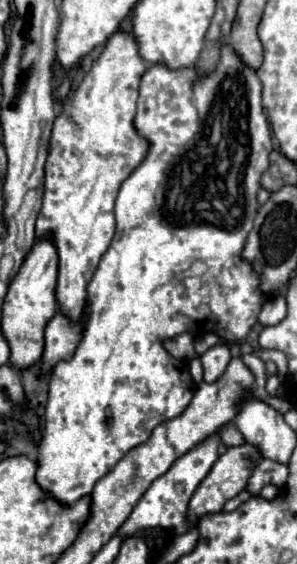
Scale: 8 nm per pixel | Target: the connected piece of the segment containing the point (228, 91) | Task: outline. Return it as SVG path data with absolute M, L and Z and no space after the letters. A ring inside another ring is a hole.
M228 46L222 48L222 56L220 56L220 64L216 68L216 72L212 76L208 76L208 80L196 80L196 70L194 68L182 68L182 70L168 70L164 68L164 64L154 64L152 68L146 70L146 74L142 76L140 82L140 98L138 98L138 112L136 112L136 120L134 120L136 130L150 142L150 150L148 156L142 160L142 164L124 180L120 194L116 198L116 230L114 240L108 248L108 252L102 256L94 278L88 284L88 294L86 294L86 306L84 306L84 326L80 332L80 342L72 354L70 360L60 360L56 364L56 368L52 370L48 383L48 402L44 408L44 420L46 420L46 428L44 428L44 438L38 444L38 470L36 470L36 484L56 502L70 506L74 502L78 502L82 496L90 494L94 484L106 476L116 464L118 460L132 448L144 444L148 440L148 436L152 434L152 430L170 418L180 416L186 406L190 404L192 396L194 396L194 382L190 378L188 372L188 364L180 362L180 360L172 360L172 356L168 356L168 352L164 352L162 348L162 340L164 338L174 338L178 334L200 334L200 322L214 322L214 332L228 344L240 342L246 338L246 334L250 332L250 328L256 324L256 316L266 300L266 294L260 290L260 274L254 270L254 266L242 258L242 250L246 244L246 238L252 230L252 222L258 210L258 202L256 202L256 194L260 190L260 172L264 172L264 168L268 168L268 156L272 152L272 136L270 136L270 126L262 108L262 84L256 76L256 72L252 68L248 68L246 64L242 64L240 56L236 56L236 52L232 52ZM194 262L204 262L206 270L200 276L188 276L188 270L192 268Z

